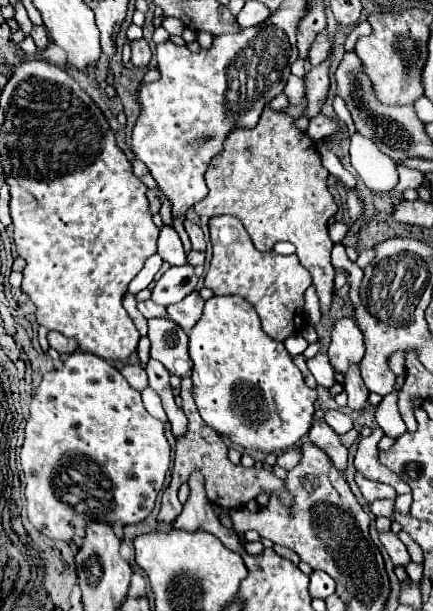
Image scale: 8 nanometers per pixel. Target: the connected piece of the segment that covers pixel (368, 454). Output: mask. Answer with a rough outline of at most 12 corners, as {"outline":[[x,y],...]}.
{"outline":[[380,427],[358,443],[354,465],[372,481],[392,485],[396,493],[410,493],[400,477],[378,463]]}

